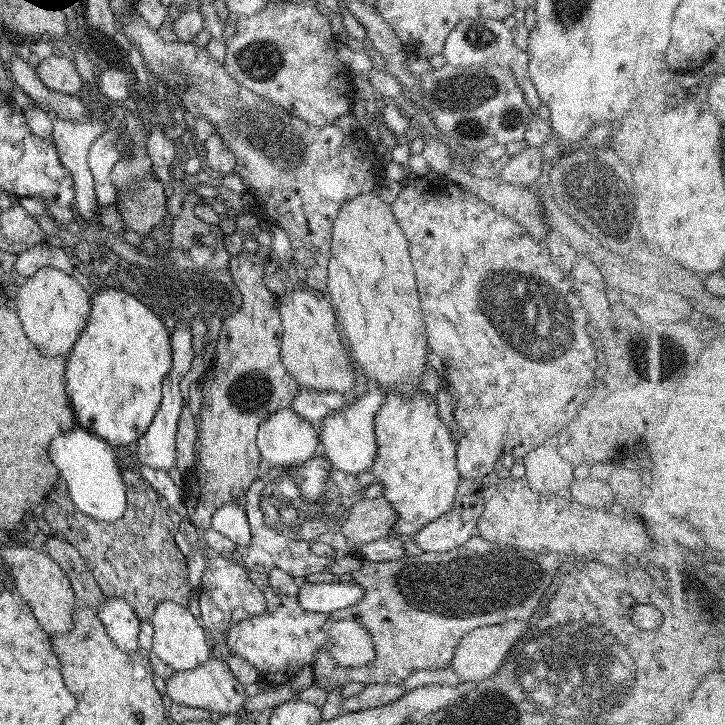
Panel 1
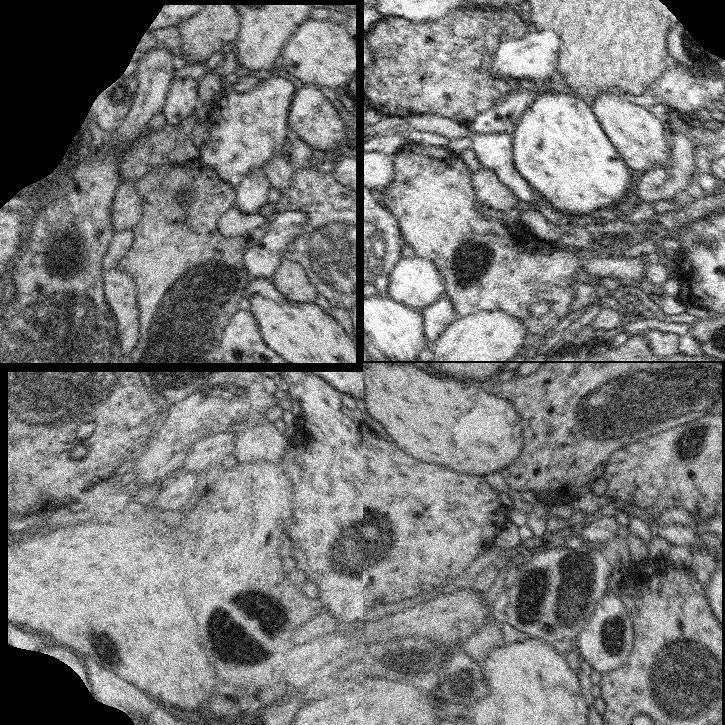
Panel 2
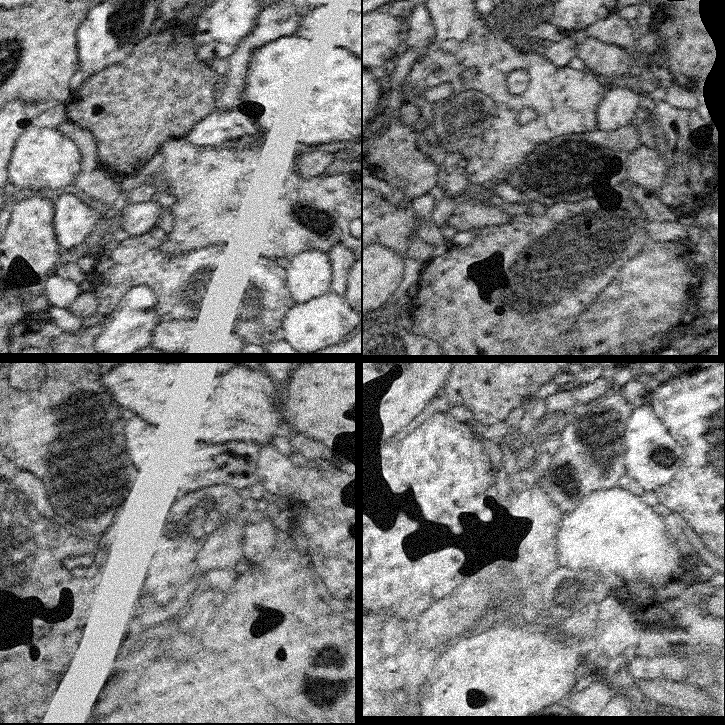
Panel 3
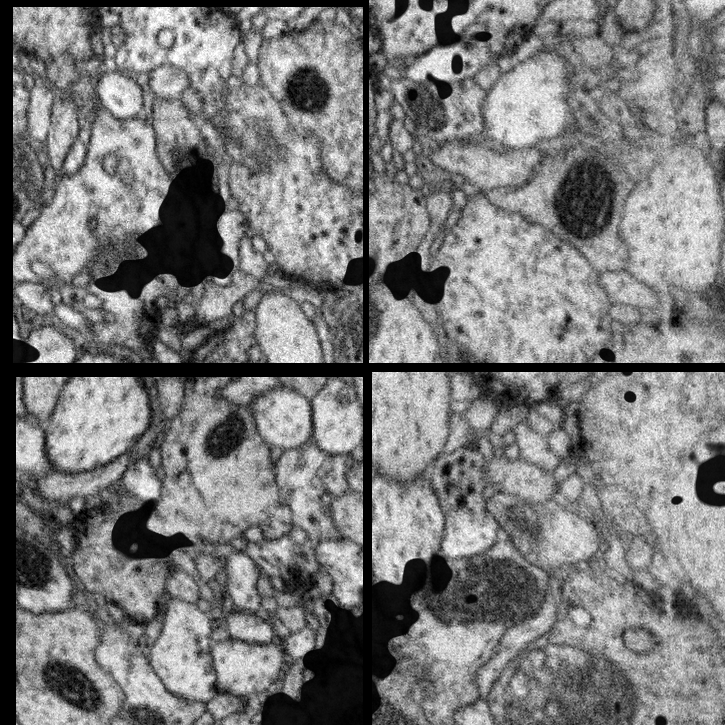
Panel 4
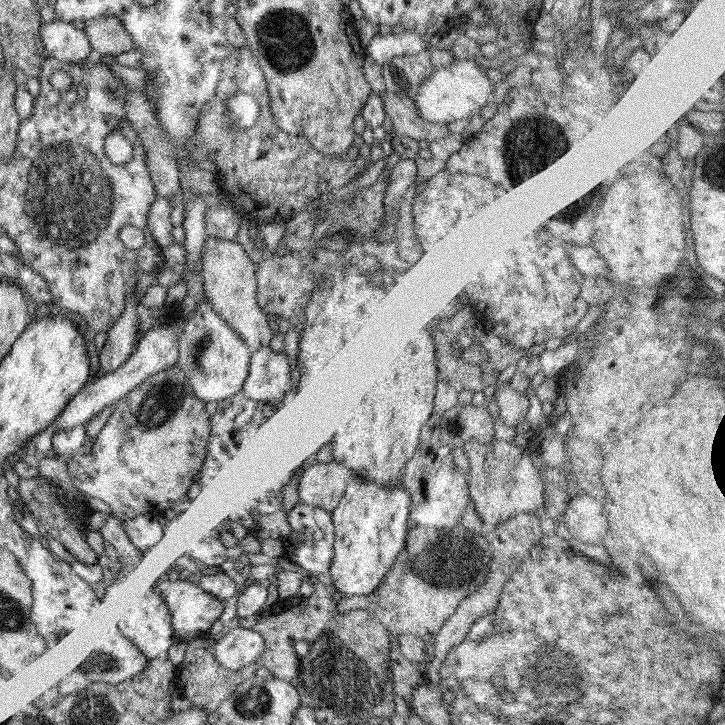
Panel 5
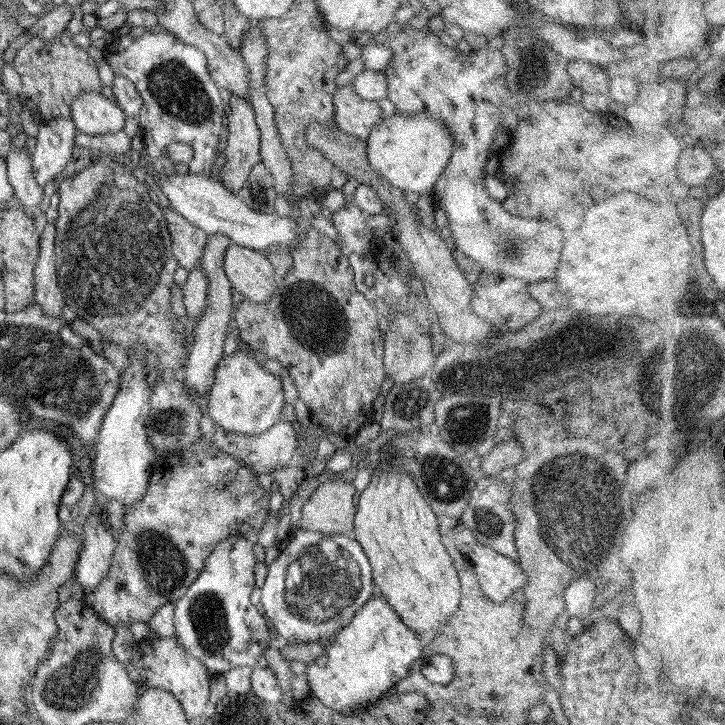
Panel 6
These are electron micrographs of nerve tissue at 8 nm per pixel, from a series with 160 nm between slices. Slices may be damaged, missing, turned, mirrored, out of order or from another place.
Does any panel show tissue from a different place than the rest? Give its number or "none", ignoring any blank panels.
none

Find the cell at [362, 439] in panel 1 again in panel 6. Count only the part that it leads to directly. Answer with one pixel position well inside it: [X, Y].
[265, 453]

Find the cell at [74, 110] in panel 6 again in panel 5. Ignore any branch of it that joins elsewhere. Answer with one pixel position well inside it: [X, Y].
[65, 44]

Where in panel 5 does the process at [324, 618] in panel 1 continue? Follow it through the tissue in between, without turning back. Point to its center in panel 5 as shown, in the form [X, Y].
[196, 613]

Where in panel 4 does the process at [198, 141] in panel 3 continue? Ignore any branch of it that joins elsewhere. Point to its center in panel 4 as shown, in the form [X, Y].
[140, 479]

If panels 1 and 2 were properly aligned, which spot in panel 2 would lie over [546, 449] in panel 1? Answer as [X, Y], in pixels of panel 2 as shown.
[265, 451]

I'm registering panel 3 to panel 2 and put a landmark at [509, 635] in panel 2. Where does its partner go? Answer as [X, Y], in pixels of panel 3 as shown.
[571, 529]

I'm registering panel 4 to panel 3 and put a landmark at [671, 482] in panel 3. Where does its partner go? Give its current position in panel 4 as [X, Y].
[497, 30]

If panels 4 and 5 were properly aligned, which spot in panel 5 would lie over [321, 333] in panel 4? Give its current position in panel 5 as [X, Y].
[271, 289]

